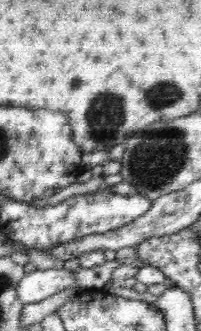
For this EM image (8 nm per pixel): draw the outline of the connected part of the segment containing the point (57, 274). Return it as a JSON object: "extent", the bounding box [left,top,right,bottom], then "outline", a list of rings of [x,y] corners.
{"extent":[17,269,76,304],"outline":[[[36,269],[34,272],[25,273],[24,278],[18,282],[17,294],[21,302],[26,304],[38,303],[57,294],[61,290],[74,288],[76,275],[67,269]]]}

